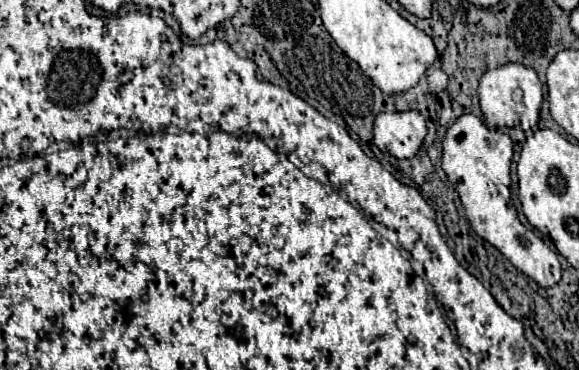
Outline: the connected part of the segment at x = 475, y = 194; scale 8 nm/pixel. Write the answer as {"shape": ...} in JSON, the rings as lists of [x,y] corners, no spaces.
{"shape":[[[472,113],[458,117],[458,121],[448,127],[442,169],[460,195],[470,227],[476,231],[476,235],[494,245],[526,277],[536,281],[540,287],[554,287],[560,281],[560,261],[556,253],[534,235],[532,229],[520,223],[516,207],[511,203],[510,189],[506,187],[510,185],[510,165],[512,141],[506,133],[498,129],[490,131],[482,119]]]}

